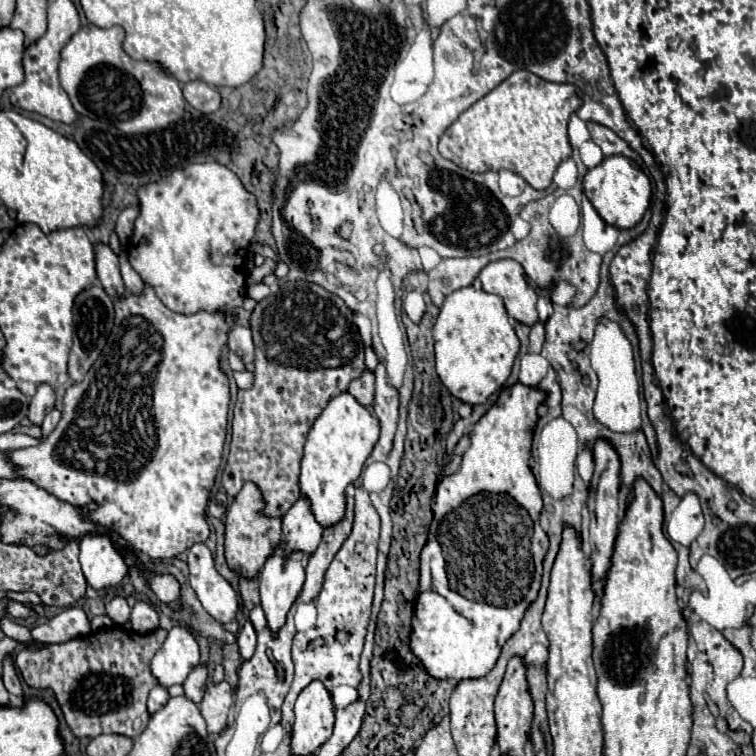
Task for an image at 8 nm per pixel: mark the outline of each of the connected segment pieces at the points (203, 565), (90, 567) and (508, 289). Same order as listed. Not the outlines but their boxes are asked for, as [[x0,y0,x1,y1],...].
[[189,544,237,622],[79,534,129,590],[479,260,539,326]]

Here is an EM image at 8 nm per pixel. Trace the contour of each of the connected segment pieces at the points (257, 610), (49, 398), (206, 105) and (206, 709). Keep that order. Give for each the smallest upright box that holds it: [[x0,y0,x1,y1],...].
[[249,606,267,632],[29,384,55,424],[183,80,221,114],[199,680,233,734]]

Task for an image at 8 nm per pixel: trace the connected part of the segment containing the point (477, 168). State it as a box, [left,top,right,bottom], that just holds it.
[439,70,583,190]

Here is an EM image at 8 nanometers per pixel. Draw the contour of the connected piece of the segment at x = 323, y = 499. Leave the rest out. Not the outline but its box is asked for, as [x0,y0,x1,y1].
[299,394,379,528]

